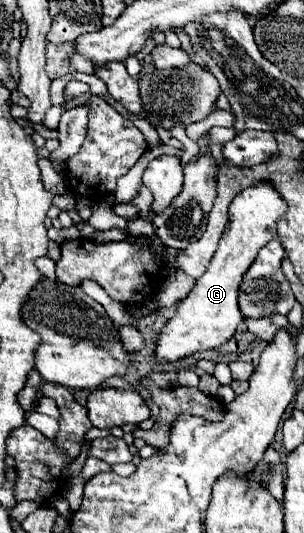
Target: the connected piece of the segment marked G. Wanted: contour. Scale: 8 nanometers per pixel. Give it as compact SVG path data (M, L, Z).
M259 180L233 198L229 206L229 224L219 240L219 248L209 268L201 278L197 278L191 294L181 300L179 308L161 330L155 350L157 360L175 362L193 352L217 348L237 332L239 324L243 322L243 314L237 302L241 280L247 268L257 258L259 248L263 248L269 240L277 238L277 222L283 218L285 212L287 204L277 188L271 184L271 180Z

